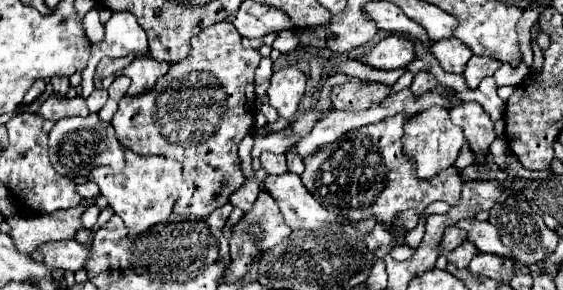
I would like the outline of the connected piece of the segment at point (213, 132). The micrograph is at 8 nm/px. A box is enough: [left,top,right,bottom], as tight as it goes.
[112,22,262,216]

